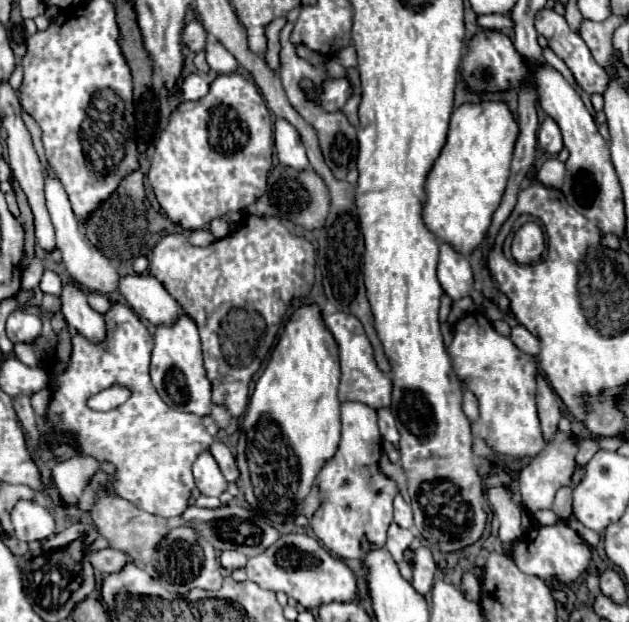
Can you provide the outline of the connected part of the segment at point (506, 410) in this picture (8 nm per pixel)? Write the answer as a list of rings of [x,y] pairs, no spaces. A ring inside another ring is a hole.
[[[467,315],[455,325],[455,337],[447,351],[453,361],[453,371],[465,383],[465,387],[475,393],[479,401],[479,419],[471,423],[473,437],[481,437],[497,455],[505,455],[513,459],[537,457],[545,447],[545,443],[541,437],[541,427],[539,427],[539,417],[535,407],[535,375],[537,375],[535,359],[519,351],[509,337],[499,335],[493,329],[493,325],[489,323],[485,325],[485,321],[479,325],[479,319],[475,315]]]

